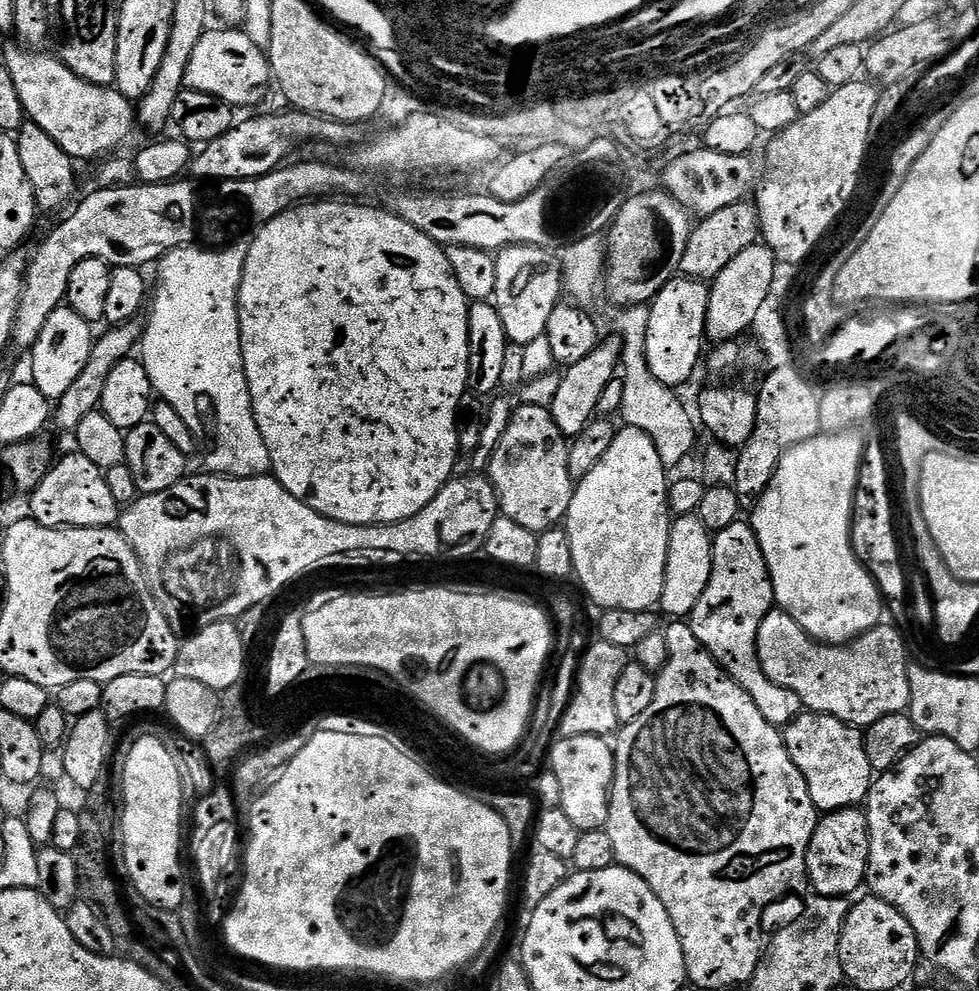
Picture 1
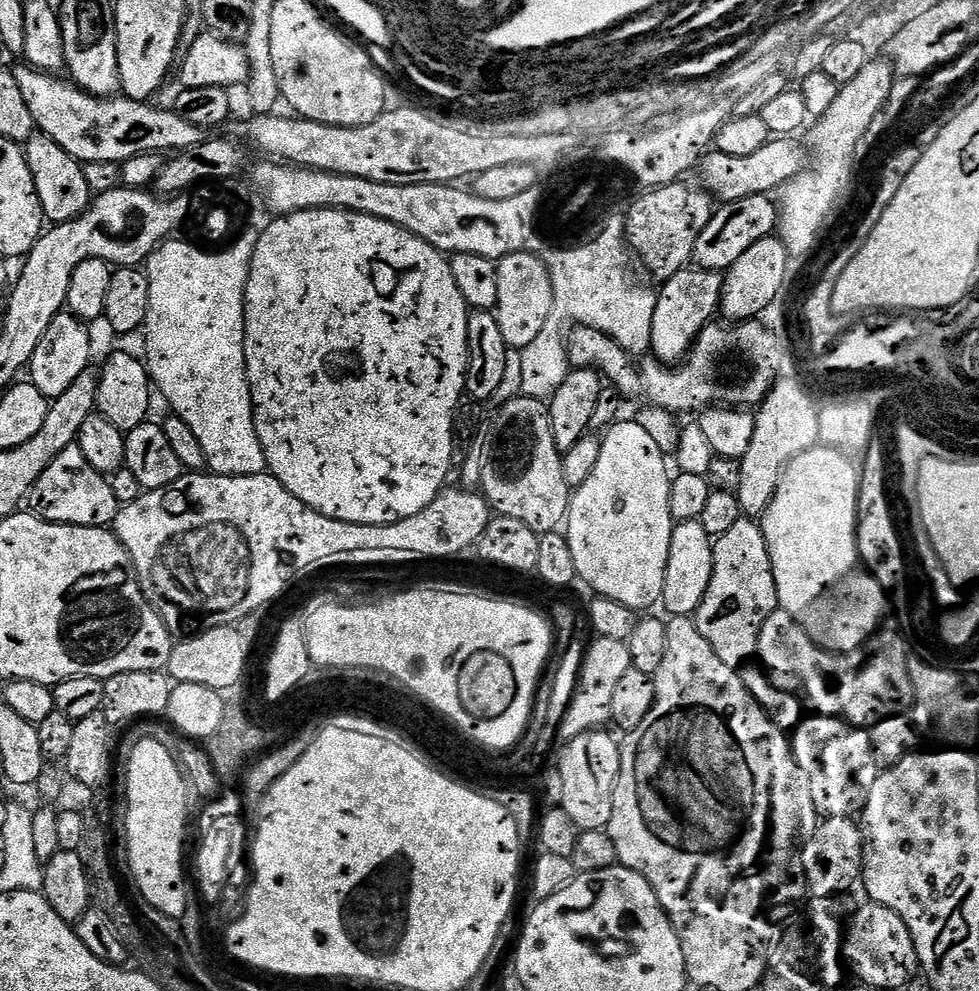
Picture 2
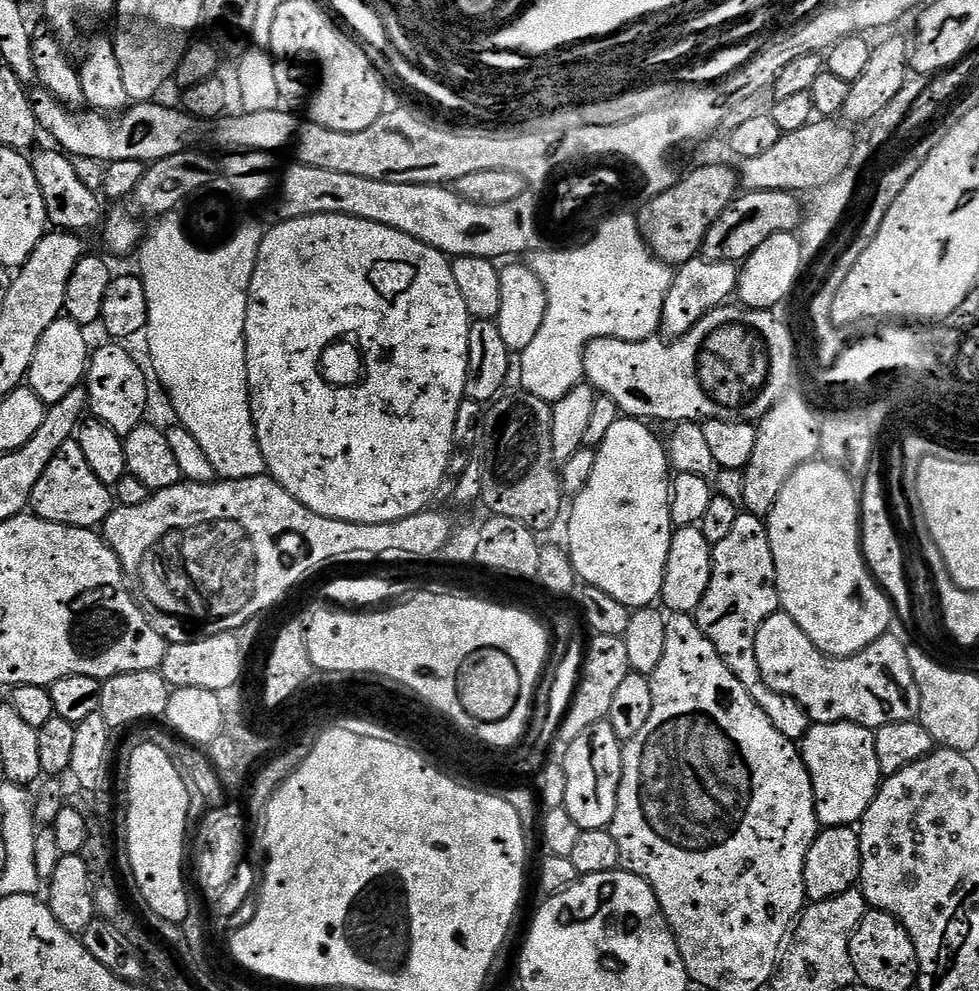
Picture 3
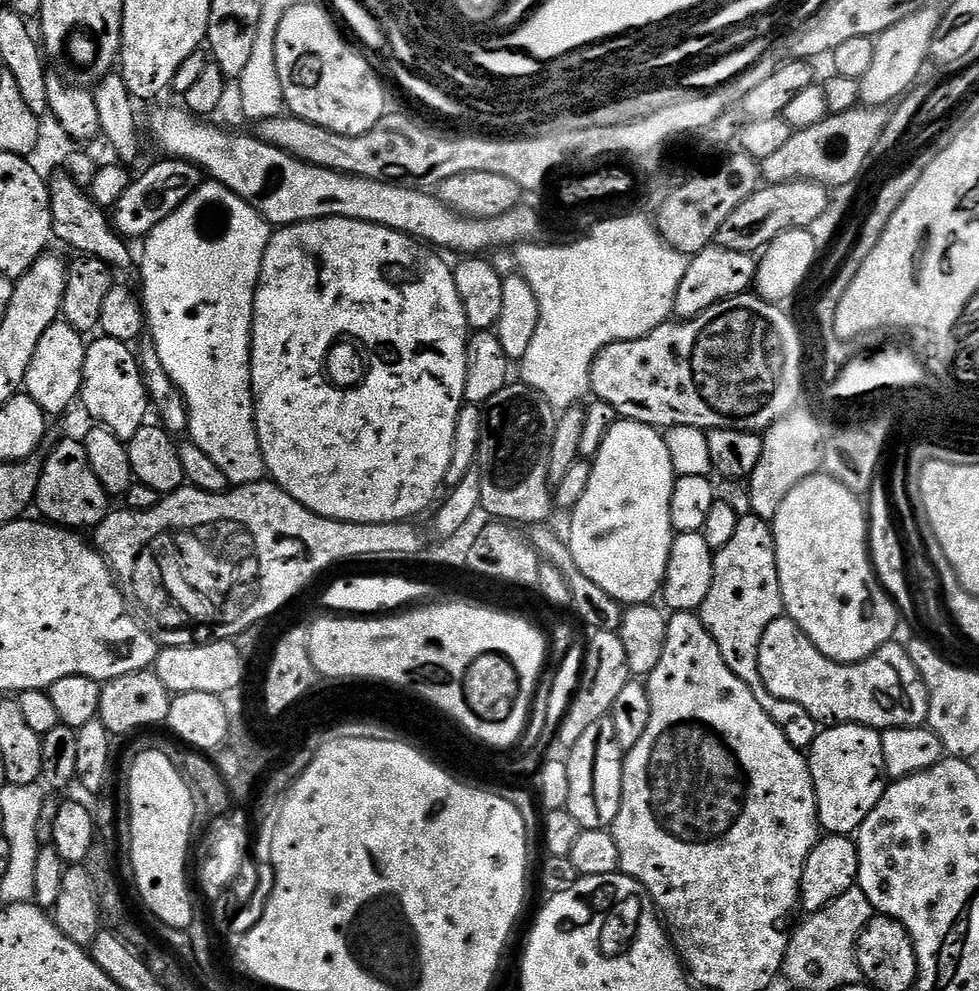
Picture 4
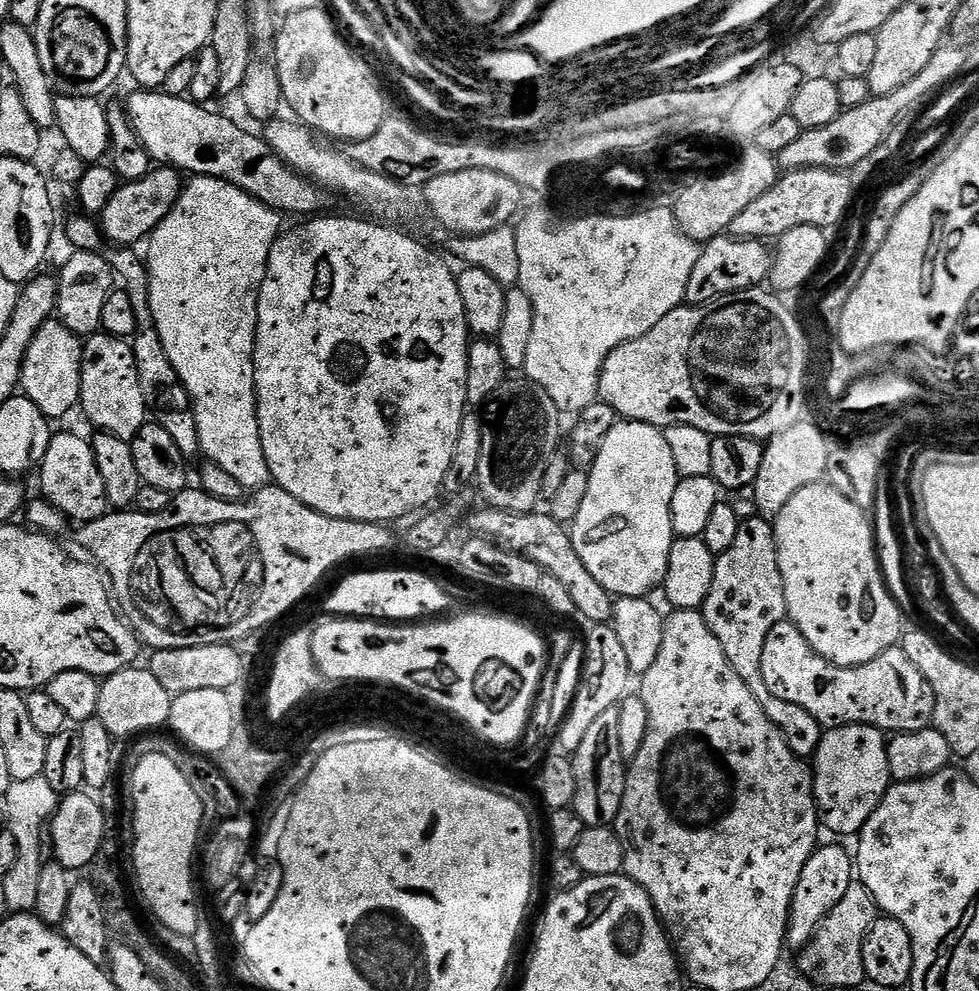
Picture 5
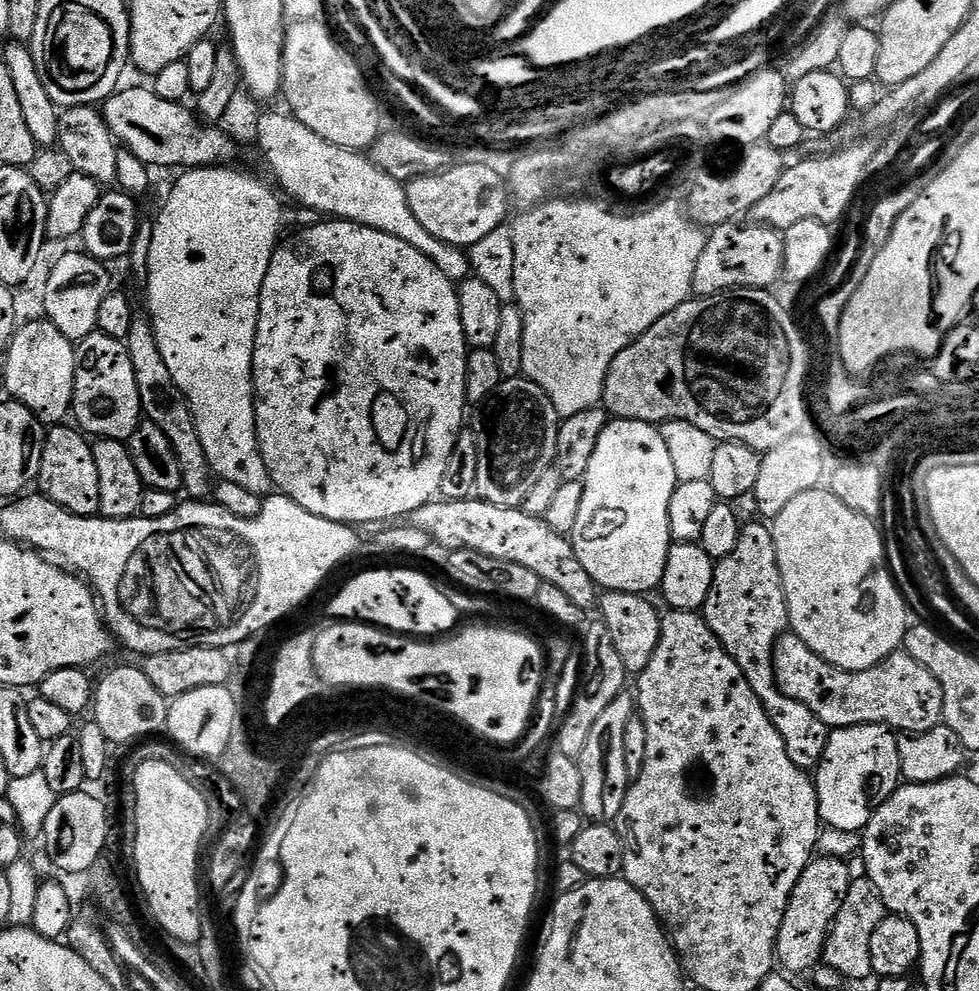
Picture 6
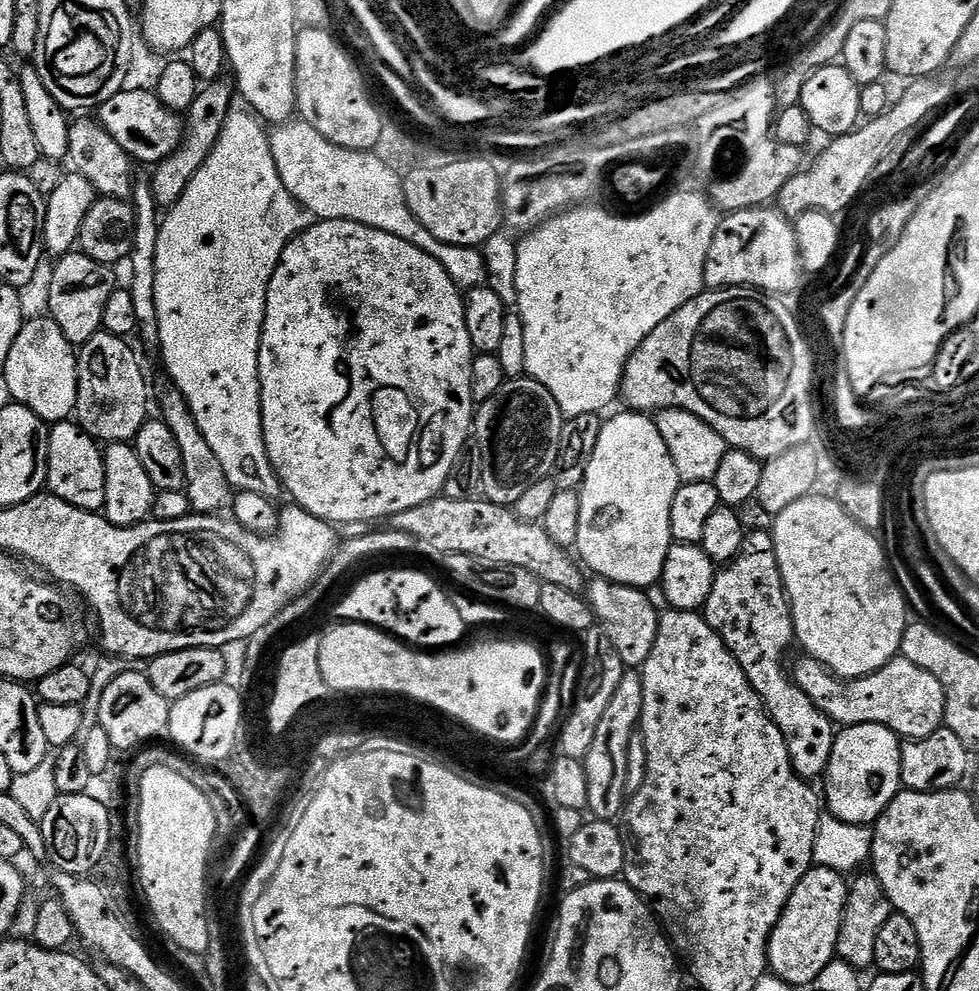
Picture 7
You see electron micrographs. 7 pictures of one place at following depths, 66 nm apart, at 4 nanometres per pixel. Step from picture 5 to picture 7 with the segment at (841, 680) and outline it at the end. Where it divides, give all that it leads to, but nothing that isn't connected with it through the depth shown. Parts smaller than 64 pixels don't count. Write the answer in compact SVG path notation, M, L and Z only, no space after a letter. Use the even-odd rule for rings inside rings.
M801 655L801 660L791 665L790 671L796 685L831 718L833 725L849 724L881 724L895 732L901 738L921 740L934 730L938 730L944 722L944 691L942 682L934 678L922 666L914 666L914 662L897 658L886 666L882 666L869 676L859 676L856 680L841 680L812 656Z

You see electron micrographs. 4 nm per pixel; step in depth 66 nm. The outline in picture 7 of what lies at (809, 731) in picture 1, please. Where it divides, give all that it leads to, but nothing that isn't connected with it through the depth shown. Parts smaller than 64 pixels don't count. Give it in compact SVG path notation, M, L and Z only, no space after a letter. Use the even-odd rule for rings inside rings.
M849 724L836 734L834 750L822 777L822 800L832 817L846 824L875 825L886 806L902 790L901 737L881 724Z

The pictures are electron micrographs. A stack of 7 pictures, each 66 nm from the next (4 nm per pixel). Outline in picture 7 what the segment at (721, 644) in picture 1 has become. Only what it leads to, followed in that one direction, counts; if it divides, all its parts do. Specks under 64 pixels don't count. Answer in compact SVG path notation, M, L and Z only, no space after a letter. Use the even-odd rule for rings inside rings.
M771 531L745 535L740 553L717 571L702 615L720 635L738 666L742 666L752 689L760 695L761 702L786 742L786 750L796 773L806 781L819 781L828 768L837 729L831 718L822 714L822 710L818 710L818 706L802 694L792 678L789 665L784 665L788 647L794 644L792 608L784 593Z

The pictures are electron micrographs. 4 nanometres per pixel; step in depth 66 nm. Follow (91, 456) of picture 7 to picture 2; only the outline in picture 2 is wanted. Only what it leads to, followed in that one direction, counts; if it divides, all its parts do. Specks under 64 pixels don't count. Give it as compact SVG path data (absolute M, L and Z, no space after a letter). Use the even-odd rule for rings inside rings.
M78 446L62 450L62 454L58 454L58 458L50 462L50 466L46 466L46 470L38 478L36 487L30 493L30 500L31 503L36 503L36 515L46 522L70 526L103 528L115 521L118 511L109 477L94 470L94 466L86 462L86 454L82 454Z

